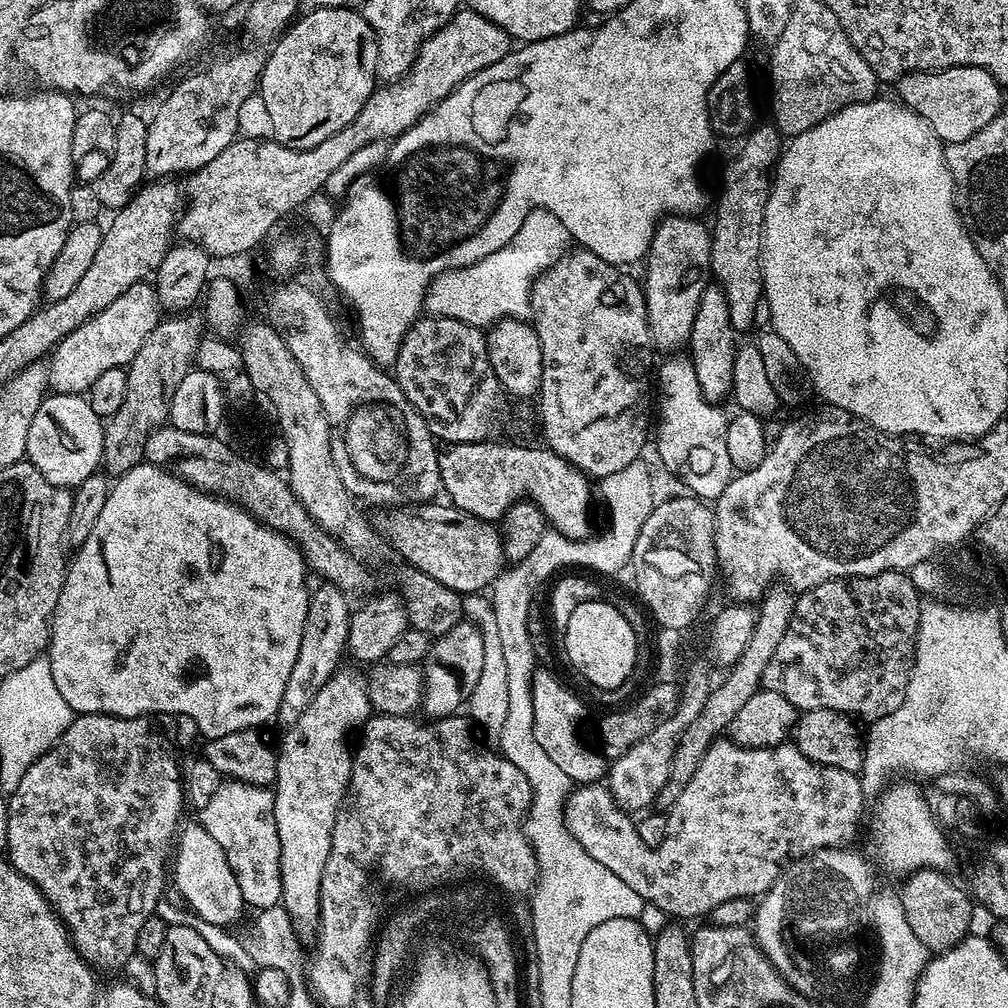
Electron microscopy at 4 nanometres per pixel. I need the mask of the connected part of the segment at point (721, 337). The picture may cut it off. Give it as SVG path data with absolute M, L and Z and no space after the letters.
M710 284L702 294L698 311L691 327L691 338L688 343L690 359L695 366L698 384L702 387L703 396L712 403L721 403L731 395L733 384L734 358L738 347L738 333L730 323L729 307L720 288Z

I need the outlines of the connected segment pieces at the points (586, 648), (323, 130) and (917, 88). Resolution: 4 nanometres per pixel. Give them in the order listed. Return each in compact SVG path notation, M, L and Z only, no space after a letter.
M607 599L585 602L575 607L574 614L562 633L568 660L596 688L620 688L636 672L635 632L630 623Z
M356 8L305 11L275 41L274 47L276 49L267 53L264 62L258 81L258 97L264 103L264 112L272 127L271 135L288 148L316 148L318 142L326 142L326 138L350 126L378 87L378 38L370 22L366 22L363 11Z
M974 66L944 68L941 72L907 72L895 81L894 88L899 103L921 116L945 145L966 142L966 138L983 132L1005 103L1000 93L1002 85L989 72Z

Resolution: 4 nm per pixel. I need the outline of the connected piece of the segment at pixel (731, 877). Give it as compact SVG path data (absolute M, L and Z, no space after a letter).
M721 738L709 746L698 770L694 770L694 778L690 778L690 782L686 782L686 790L682 790L682 794L678 794L678 798L671 808L667 809L666 838L656 848L646 846L646 842L642 842L642 838L638 838L638 830L633 817L618 807L615 800L612 799L612 791L604 782L573 787L568 794L568 801L564 804L564 821L570 834L574 834L574 838L582 846L582 850L586 850L586 854L590 854L590 858L602 862L602 866L606 866L606 870L618 874L618 878L622 878L622 882L626 882L626 886L630 886L630 890L635 890L642 897L645 905L652 907L653 904L658 911L665 912L670 916L668 918L679 918L684 921L692 920L695 916L707 917L718 906L722 906L722 902L727 902L730 898L759 898L763 896L771 888L773 882L779 878L783 869L787 868L792 861L809 856L811 852L817 852L823 848L851 845L848 843L856 836L856 827L860 824L864 803L866 803L866 797L857 773L838 770L834 766L815 764L791 742L785 742L773 748L747 748L738 746L730 739Z

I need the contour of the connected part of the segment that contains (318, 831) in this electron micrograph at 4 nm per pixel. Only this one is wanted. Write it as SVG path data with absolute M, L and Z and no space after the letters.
M341 666L328 679L326 686L314 694L314 702L298 714L293 724L287 725L284 741L278 744L276 757L276 782L274 785L274 822L280 839L280 877L282 878L282 907L290 914L292 926L302 934L317 923L322 890L322 870L326 870L326 858L330 854L330 842L334 834L334 822L348 795L348 783L352 777L353 749L348 748L348 735L363 729L374 709L368 701L366 676L362 671Z

